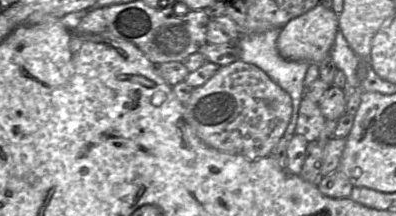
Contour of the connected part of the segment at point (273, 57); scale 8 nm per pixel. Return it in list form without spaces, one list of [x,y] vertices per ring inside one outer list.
[[[271,29],[263,33],[252,33],[241,35],[237,40],[236,46],[240,51],[240,59],[243,62],[253,64],[263,70],[275,83],[285,90],[292,100],[292,115],[289,124],[284,132],[284,137],[293,137],[298,118],[299,105],[304,96],[304,76],[308,69],[309,62],[292,61],[283,58],[277,49],[277,38],[281,29]]]

